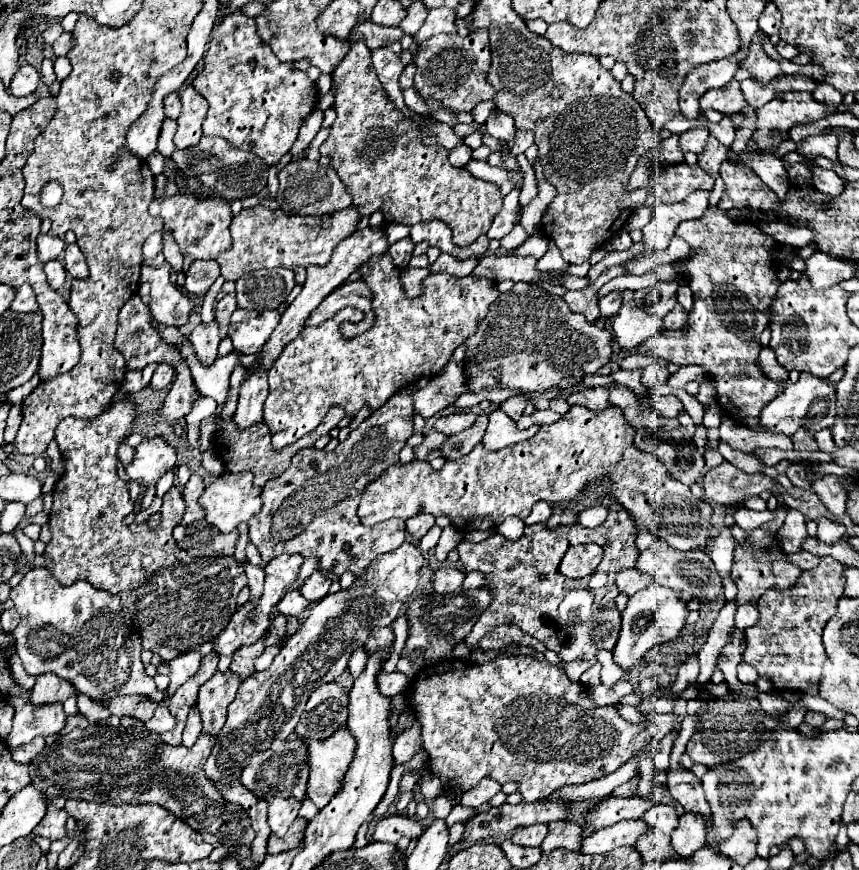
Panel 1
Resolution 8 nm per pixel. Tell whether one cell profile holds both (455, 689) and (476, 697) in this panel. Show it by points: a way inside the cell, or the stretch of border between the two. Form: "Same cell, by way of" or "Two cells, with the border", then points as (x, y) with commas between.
Same cell, by way of (465, 692)

